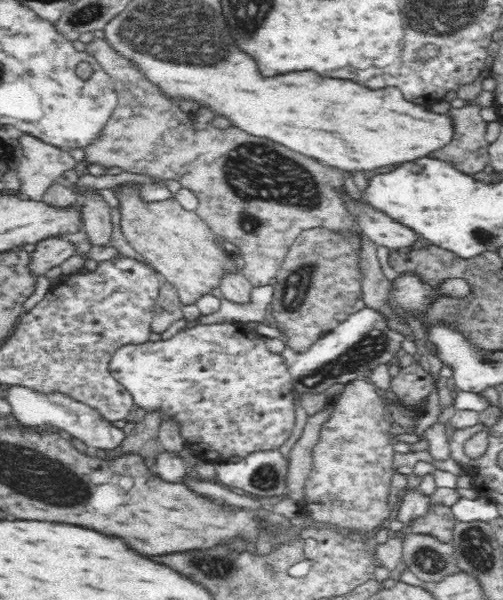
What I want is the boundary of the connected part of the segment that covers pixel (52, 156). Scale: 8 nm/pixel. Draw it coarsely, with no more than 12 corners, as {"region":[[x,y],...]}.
{"region":[[23,133],[18,195],[42,201],[77,161],[70,151]]}

